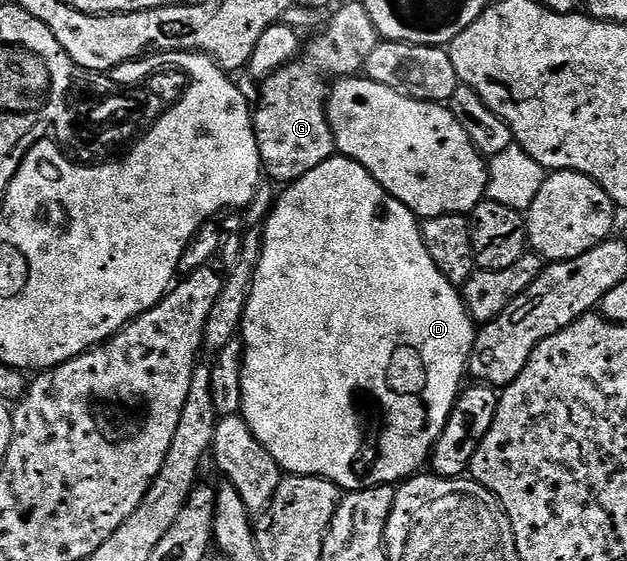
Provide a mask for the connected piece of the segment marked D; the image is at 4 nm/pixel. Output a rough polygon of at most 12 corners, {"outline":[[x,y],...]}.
{"outline":[[336,154],[285,185],[242,410],[346,492],[429,461],[475,322]]}

